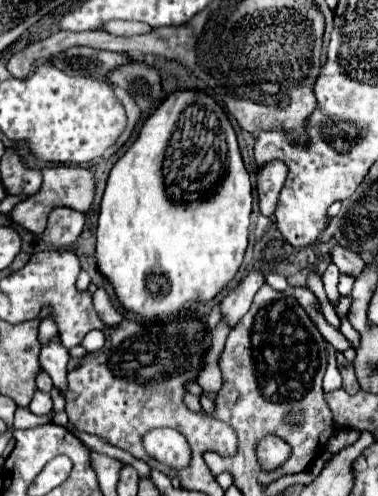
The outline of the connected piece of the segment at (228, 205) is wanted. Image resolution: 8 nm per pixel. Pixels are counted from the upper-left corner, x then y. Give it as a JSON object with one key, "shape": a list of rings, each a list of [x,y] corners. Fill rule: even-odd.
{"shape":[[[178,90],[170,94],[162,106],[144,122],[138,140],[128,148],[128,152],[114,164],[108,184],[102,196],[100,204],[100,220],[98,220],[98,244],[96,244],[96,260],[98,270],[108,278],[108,282],[114,288],[114,294],[124,310],[134,312],[142,318],[170,318],[178,316],[184,310],[194,310],[202,304],[208,304],[214,300],[236,276],[246,246],[248,246],[248,228],[250,228],[250,214],[252,214],[252,186],[248,180],[248,172],[242,164],[242,156],[238,150],[236,134],[232,130],[232,124],[228,122],[222,108],[206,94],[202,92],[190,92],[190,90]]]}

